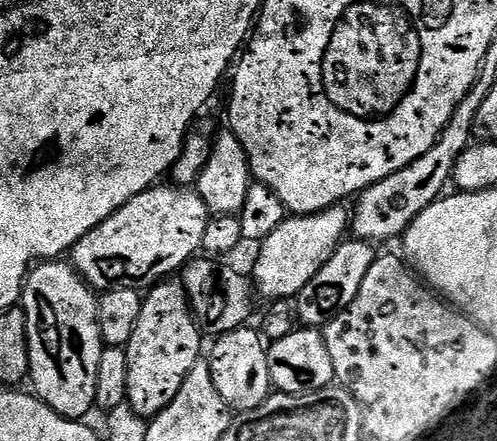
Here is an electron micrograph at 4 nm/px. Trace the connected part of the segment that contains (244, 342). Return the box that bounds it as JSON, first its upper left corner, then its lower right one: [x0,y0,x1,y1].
[206,327,274,413]

